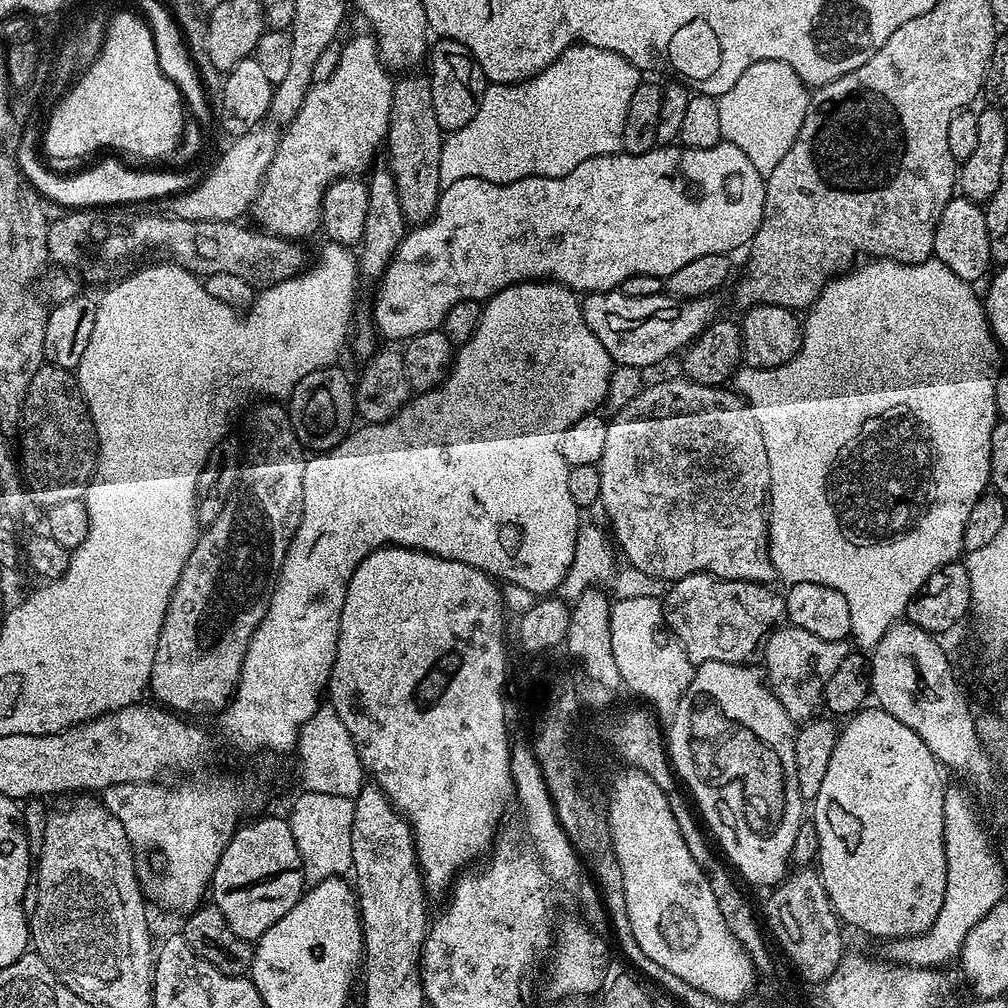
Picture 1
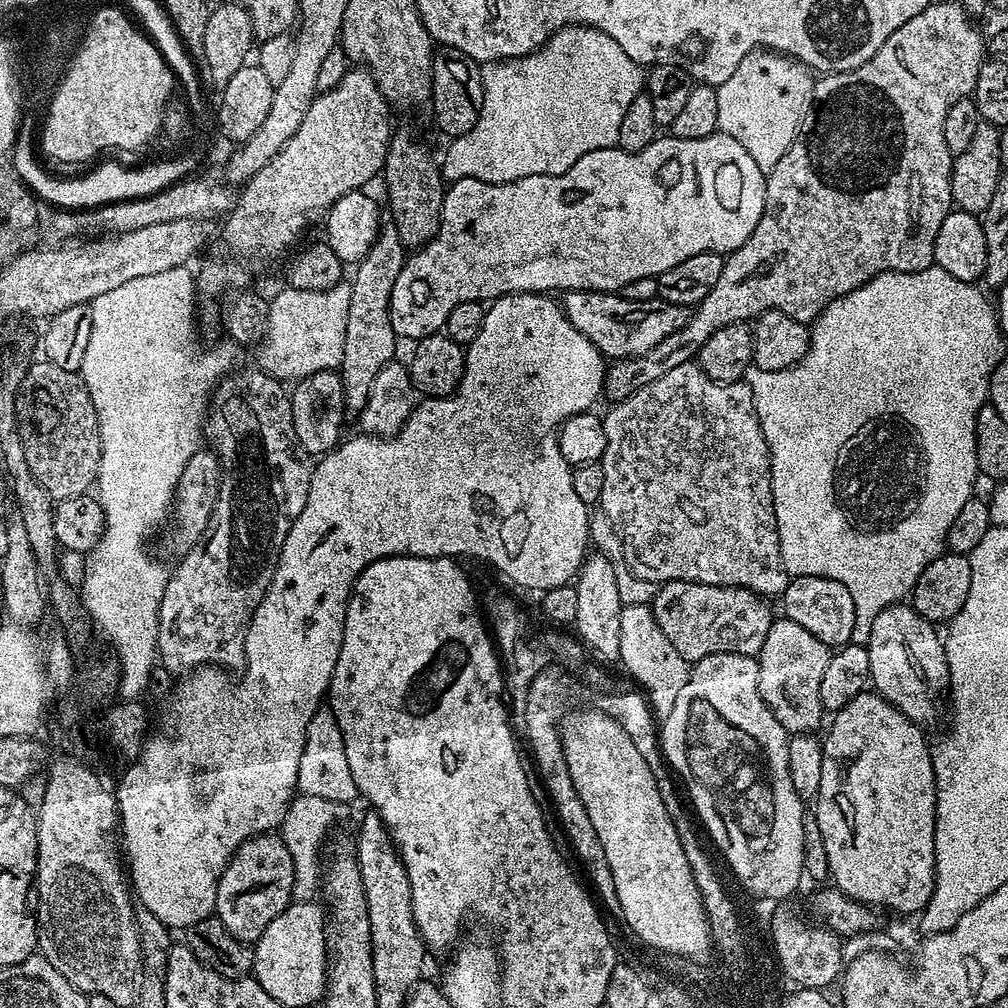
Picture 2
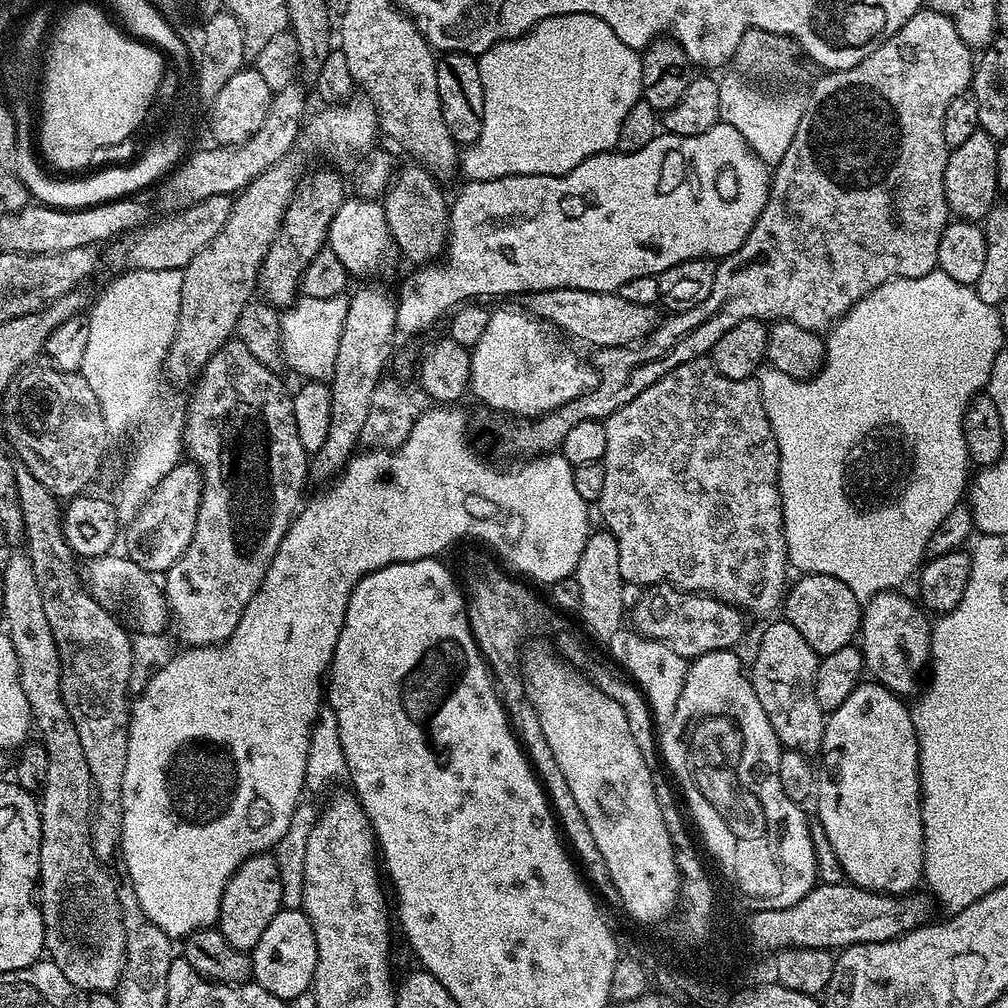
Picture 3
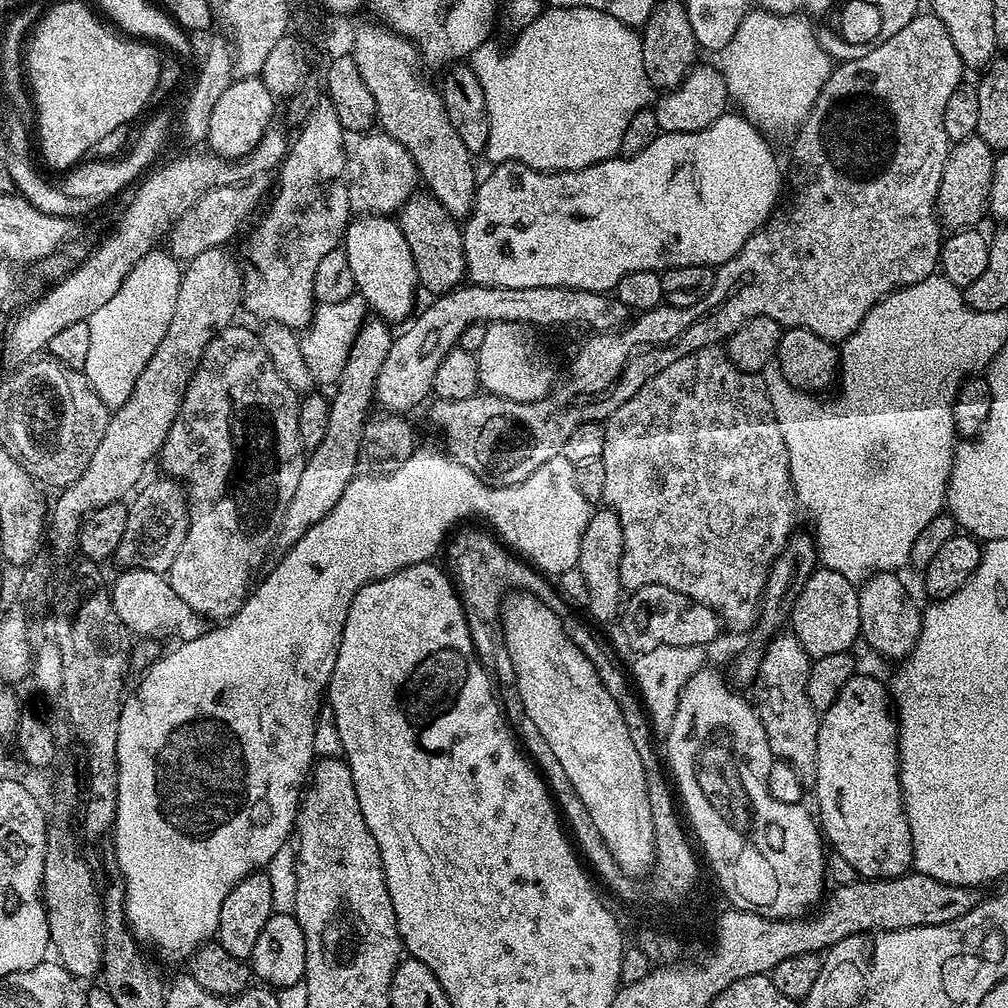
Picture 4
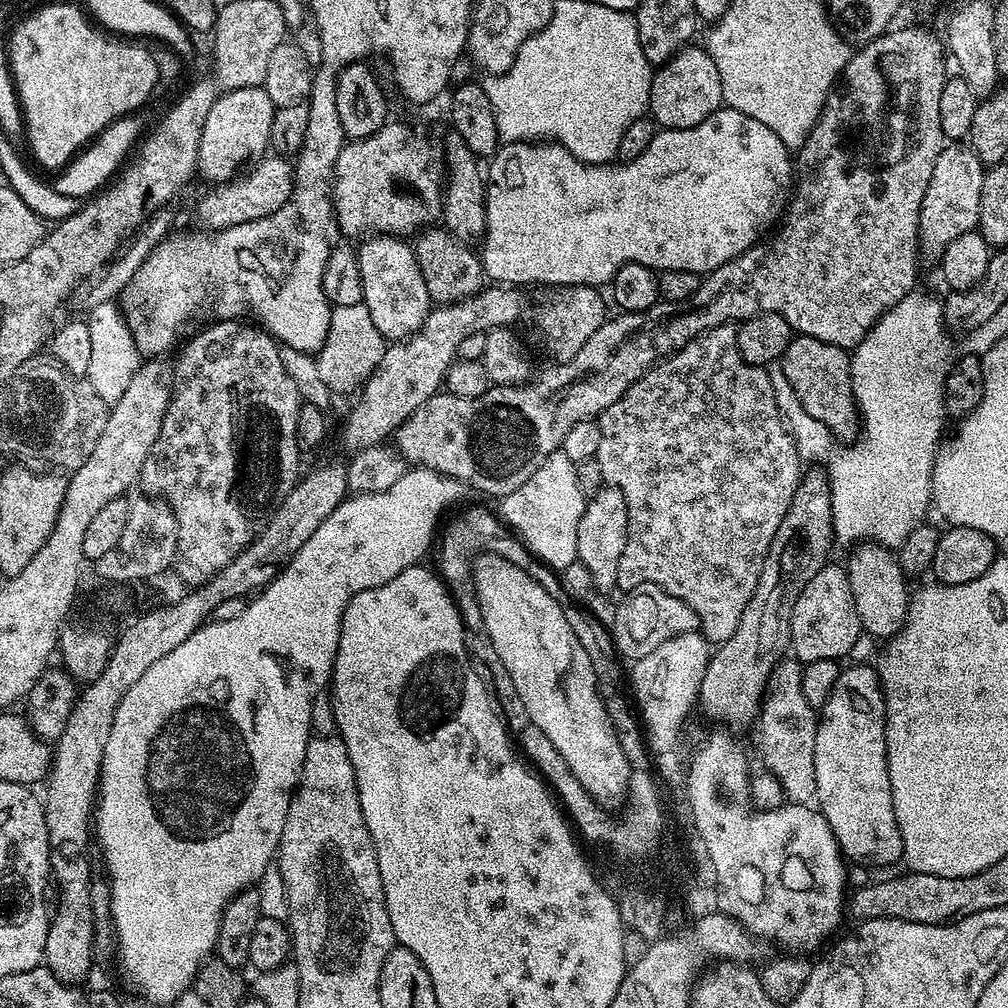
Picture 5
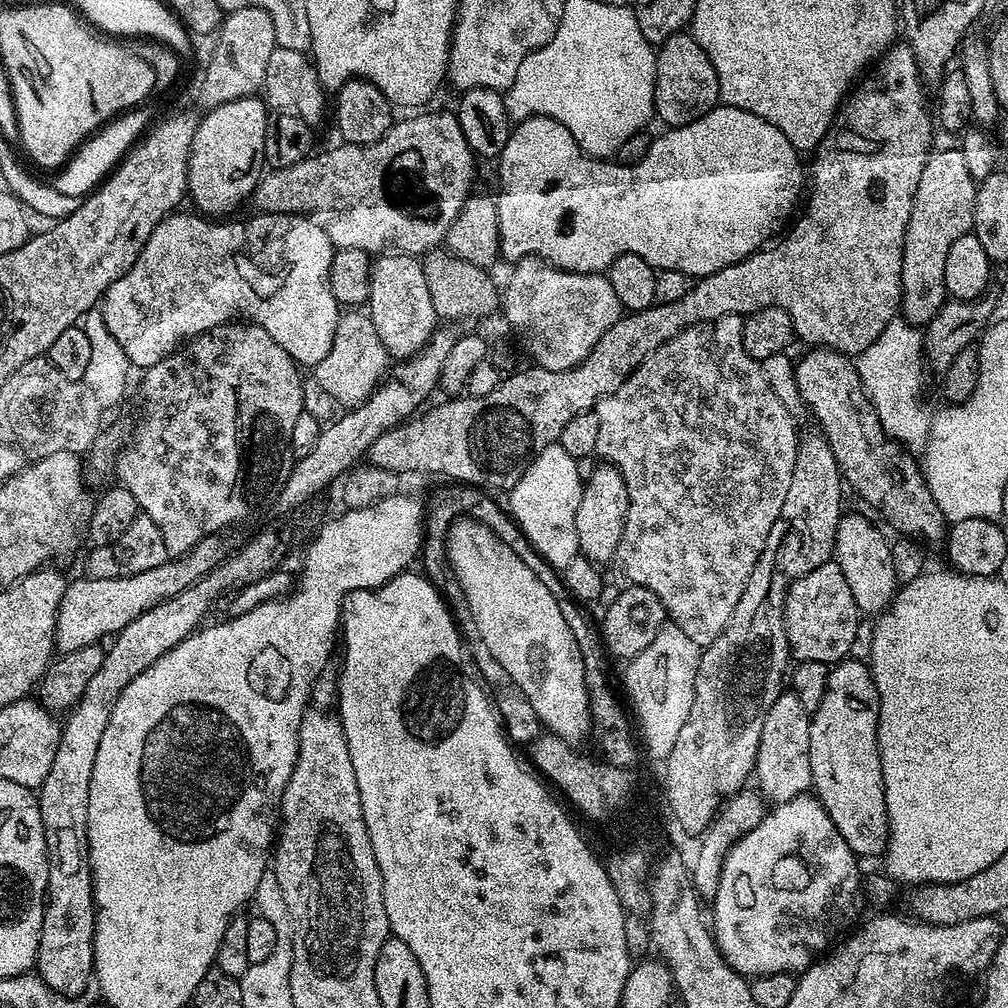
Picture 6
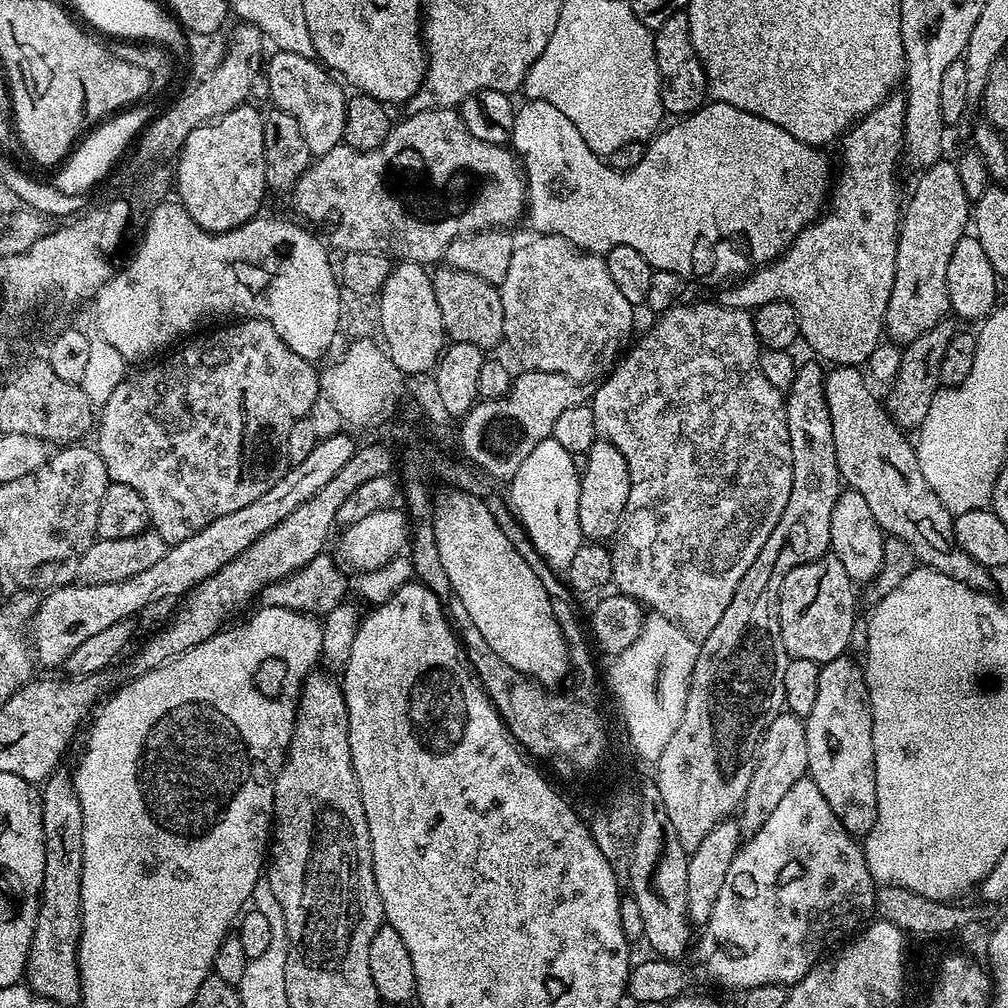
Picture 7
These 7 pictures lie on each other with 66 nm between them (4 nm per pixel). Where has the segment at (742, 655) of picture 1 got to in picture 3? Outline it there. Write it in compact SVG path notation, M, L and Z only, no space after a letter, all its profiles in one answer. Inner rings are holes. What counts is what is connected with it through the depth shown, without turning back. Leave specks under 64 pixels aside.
M654 584L644 592L630 608L630 624L637 628L641 637L670 644L678 655L695 658L723 648L732 650L744 636L745 613L718 596L702 592L685 592L671 584Z

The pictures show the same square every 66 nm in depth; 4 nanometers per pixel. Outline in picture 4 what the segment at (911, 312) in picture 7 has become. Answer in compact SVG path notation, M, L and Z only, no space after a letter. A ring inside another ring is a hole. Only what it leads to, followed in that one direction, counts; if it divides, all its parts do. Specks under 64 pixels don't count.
M977 135L955 141L949 147L936 198L936 214L945 229L963 230L979 225L979 220L985 219L993 155L993 148L986 146L986 142Z

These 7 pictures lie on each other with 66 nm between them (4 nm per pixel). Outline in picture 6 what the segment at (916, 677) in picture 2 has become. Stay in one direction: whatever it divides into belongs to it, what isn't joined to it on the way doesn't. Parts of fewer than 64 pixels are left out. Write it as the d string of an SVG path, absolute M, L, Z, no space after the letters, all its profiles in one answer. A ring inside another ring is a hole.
M841 515L836 531L834 562L840 567L842 574L846 574L850 594L854 594L854 602L860 607L861 613L879 614L891 604L898 591L892 544L866 517Z

